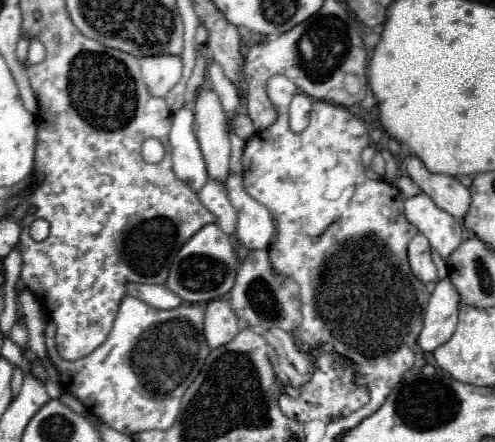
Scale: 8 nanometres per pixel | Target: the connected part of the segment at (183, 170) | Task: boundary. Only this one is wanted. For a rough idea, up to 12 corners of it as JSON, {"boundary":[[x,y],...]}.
{"boundary":[[192,110],[174,112],[172,170],[192,190],[206,182]]}

